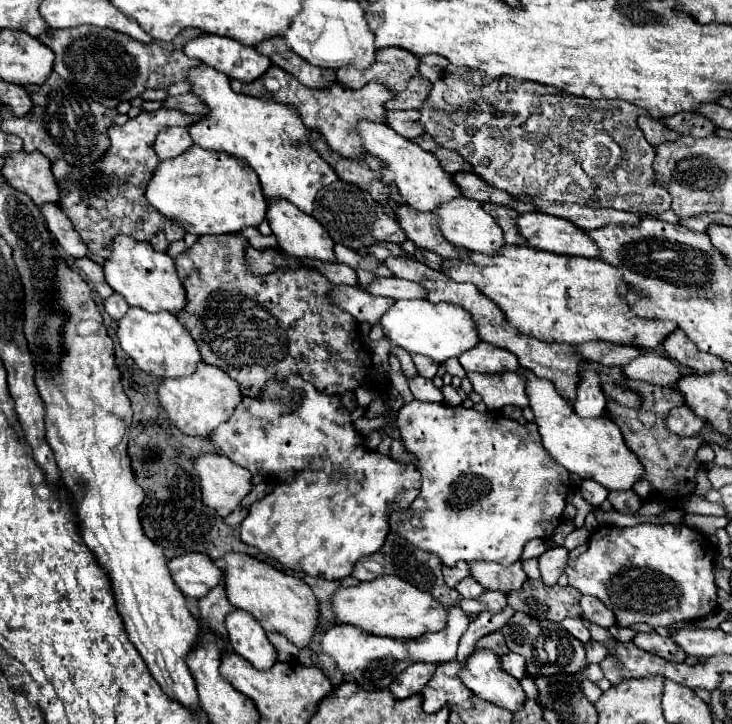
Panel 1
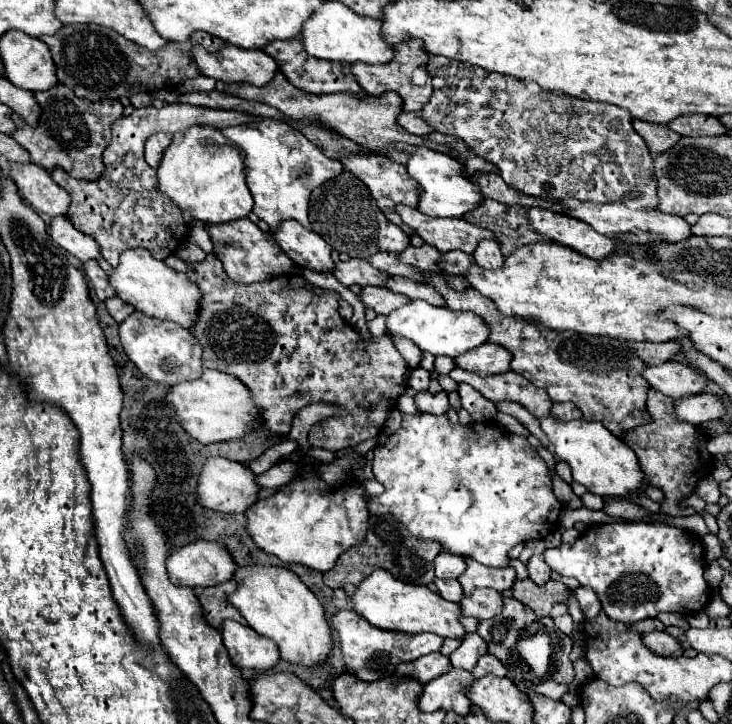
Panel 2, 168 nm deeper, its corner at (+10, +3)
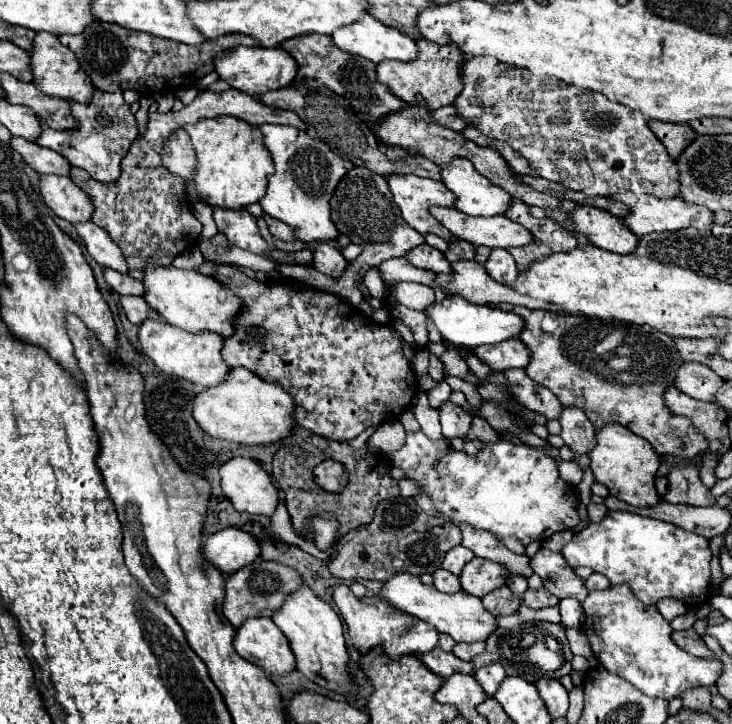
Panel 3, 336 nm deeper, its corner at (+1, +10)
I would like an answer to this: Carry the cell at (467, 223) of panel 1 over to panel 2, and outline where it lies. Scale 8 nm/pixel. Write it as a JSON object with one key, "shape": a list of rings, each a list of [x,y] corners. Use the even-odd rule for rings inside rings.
{"shape":[[[484,239],[478,243],[478,247],[474,251],[474,259],[480,267],[486,267],[486,269],[498,269],[504,263],[504,257],[500,253],[500,245],[492,239]]]}

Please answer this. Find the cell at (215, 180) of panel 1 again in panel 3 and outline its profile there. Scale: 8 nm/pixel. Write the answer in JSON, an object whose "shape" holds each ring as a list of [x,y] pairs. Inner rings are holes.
{"shape":[[[233,116],[203,118],[197,124],[187,124],[185,132],[191,138],[197,154],[197,166],[193,174],[195,188],[201,200],[209,206],[239,210],[263,198],[267,176],[275,172],[271,152],[263,148],[261,134],[251,124]]]}

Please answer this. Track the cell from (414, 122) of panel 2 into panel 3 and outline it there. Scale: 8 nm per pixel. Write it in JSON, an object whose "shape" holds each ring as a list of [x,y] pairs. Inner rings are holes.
{"shape":[[[443,106],[443,108],[433,110],[433,112],[431,112],[431,118],[433,118],[437,124],[441,124],[441,126],[445,126],[445,128],[451,128],[451,130],[457,130],[457,132],[461,132],[461,130],[467,126],[465,120],[461,120],[461,118],[457,116],[457,112],[455,112],[453,106]]]}

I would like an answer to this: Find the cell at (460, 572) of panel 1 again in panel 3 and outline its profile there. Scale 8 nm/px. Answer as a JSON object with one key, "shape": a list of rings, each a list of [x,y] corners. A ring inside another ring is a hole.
{"shape":[[[455,546],[455,548],[451,548],[447,554],[445,554],[445,560],[443,560],[443,568],[445,570],[449,570],[449,572],[453,572],[453,574],[461,574],[461,570],[463,570],[463,566],[471,560],[471,558],[475,558],[475,554],[469,550],[469,548],[465,548],[465,546]]]}

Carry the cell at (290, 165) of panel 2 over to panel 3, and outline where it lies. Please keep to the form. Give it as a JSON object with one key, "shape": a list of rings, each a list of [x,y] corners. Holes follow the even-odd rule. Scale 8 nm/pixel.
{"shape":[[[263,124],[257,126],[263,134],[265,148],[273,154],[277,174],[269,176],[267,194],[259,200],[265,214],[289,224],[301,242],[335,240],[339,236],[329,214],[329,196],[335,184],[353,168],[353,164],[337,156],[327,144],[311,138],[305,130],[293,126]]]}

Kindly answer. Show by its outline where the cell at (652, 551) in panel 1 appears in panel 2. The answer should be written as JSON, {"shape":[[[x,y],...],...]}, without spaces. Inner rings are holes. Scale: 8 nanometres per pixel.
{"shape":[[[604,523],[590,525],[574,543],[562,543],[554,549],[546,549],[546,563],[552,571],[568,575],[580,581],[584,587],[592,587],[602,603],[604,613],[610,619],[622,623],[638,623],[648,617],[656,617],[662,611],[698,613],[710,599],[710,585],[704,579],[704,545],[696,535],[676,529],[664,523]]]}

